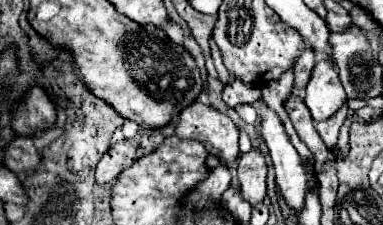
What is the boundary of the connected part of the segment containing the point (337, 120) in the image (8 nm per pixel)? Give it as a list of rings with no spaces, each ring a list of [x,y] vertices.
[[[343,106],[341,110],[337,110],[337,112],[333,114],[333,118],[315,124],[319,136],[323,138],[323,142],[325,142],[325,146],[327,146],[329,150],[335,150],[335,146],[337,146],[337,136],[339,136],[339,128],[343,126],[345,118],[347,118],[347,106]]]

